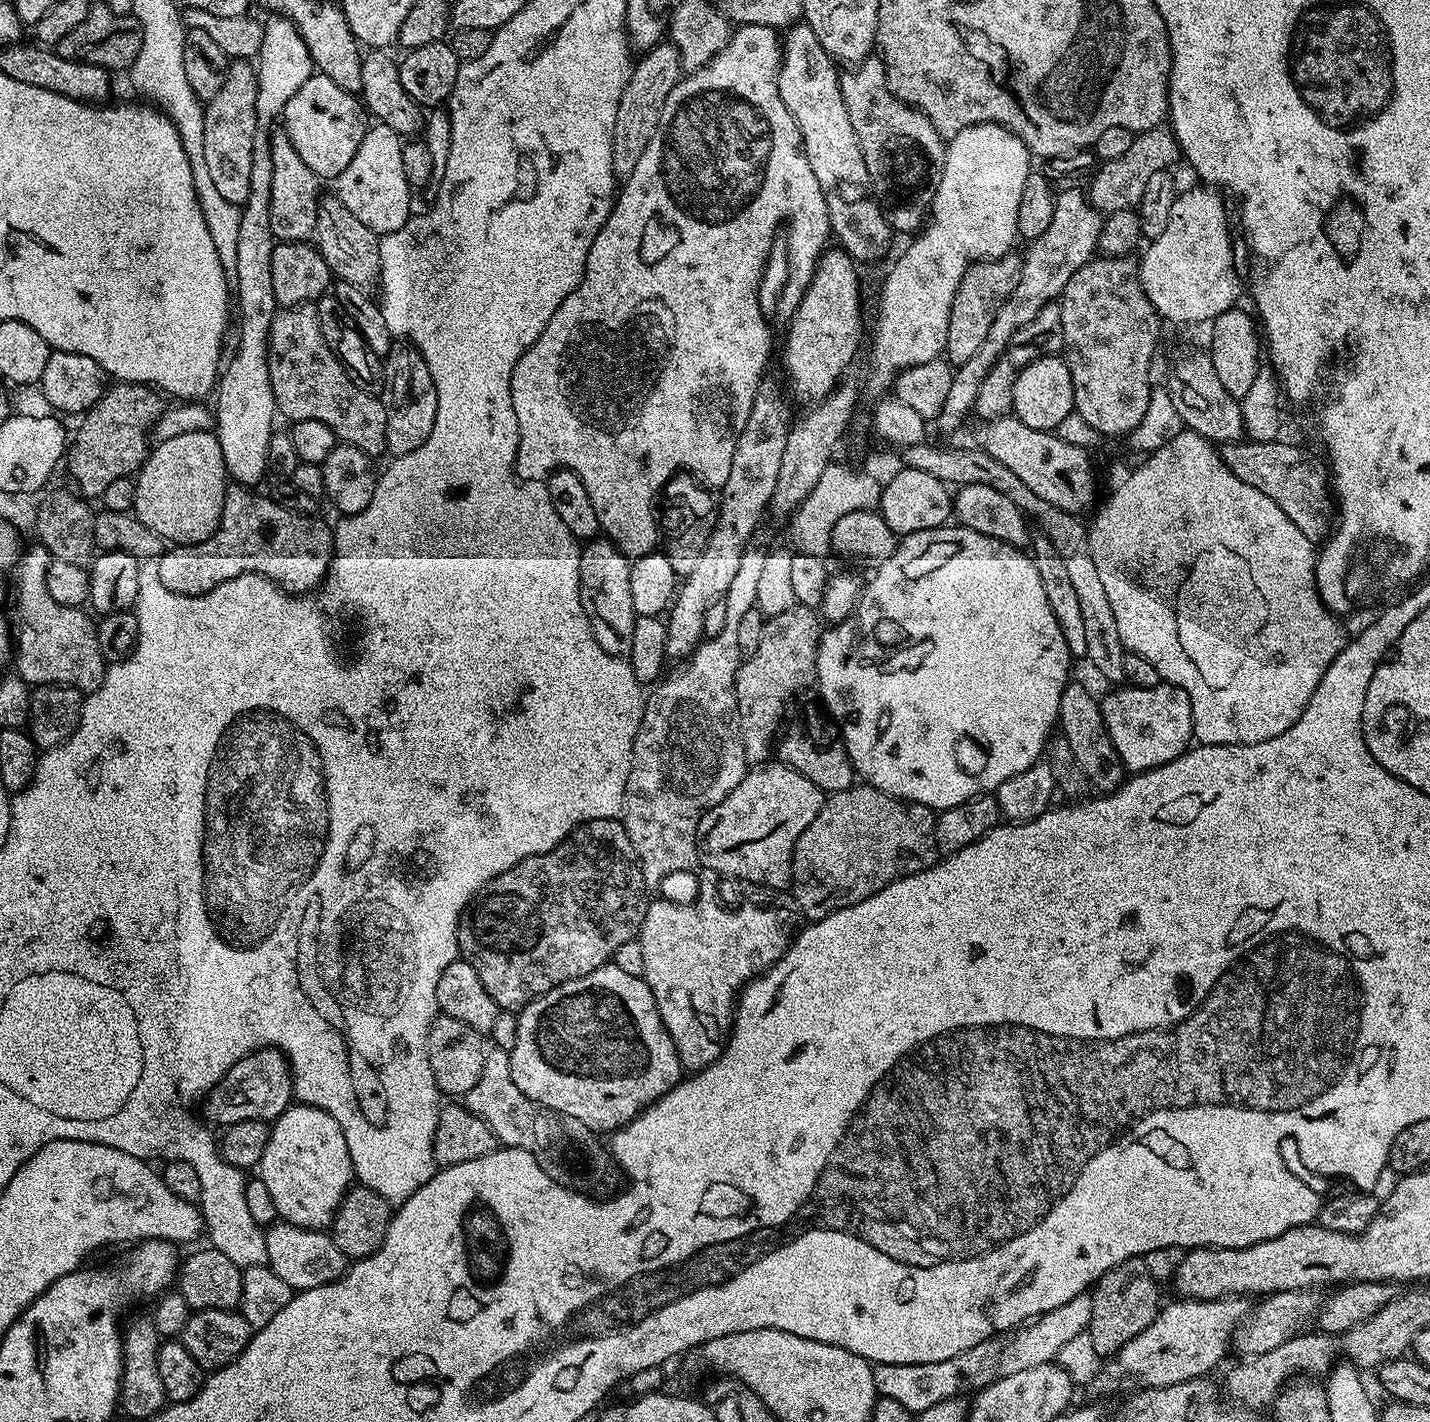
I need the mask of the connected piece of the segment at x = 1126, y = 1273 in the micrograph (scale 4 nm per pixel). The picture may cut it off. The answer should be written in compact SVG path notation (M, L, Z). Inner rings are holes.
M1135 1256L1126 1262L1118 1262L1091 1289L1092 1313L1087 1334L1092 1343L1092 1350L1101 1358L1111 1358L1117 1350L1126 1346L1132 1338L1138 1338L1150 1322L1158 1315L1162 1307L1160 1300L1161 1285L1152 1276L1152 1269L1147 1259Z

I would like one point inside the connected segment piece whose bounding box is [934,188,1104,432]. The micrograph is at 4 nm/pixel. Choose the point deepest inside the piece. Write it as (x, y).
(1070, 241)

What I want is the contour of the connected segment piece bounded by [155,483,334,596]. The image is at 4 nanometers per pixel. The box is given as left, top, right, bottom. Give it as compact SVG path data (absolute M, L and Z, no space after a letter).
M233 483L225 490L225 500L224 505L222 506L221 520L218 522L217 529L213 532L213 536L210 537L210 539L198 542L197 544L181 544L179 546L169 547L167 551L165 551L163 555L155 561L155 566L158 570L158 578L162 582L162 586L166 586L166 590L172 590L174 594L201 596L203 592L208 592L214 586L218 586L230 578L238 578L242 574L258 574L259 576L264 576L267 580L272 580L274 583L279 584L280 587L289 594L308 594L313 590L319 589L321 585L323 585L325 576L328 575L328 568L332 564L332 557L334 555L332 550L333 535L333 529L329 527L329 525L327 528L327 526L320 521L320 518L317 518L316 516L300 516L297 512L286 510L279 502L277 502L277 500L273 500L271 495L264 494L264 496L259 496L259 494L256 493L256 490L253 490L251 487Z

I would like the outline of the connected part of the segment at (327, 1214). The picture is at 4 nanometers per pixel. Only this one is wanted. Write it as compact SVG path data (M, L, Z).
M293 1103L271 1125L268 1145L258 1165L258 1178L266 1182L281 1221L300 1228L327 1229L354 1184L342 1126L330 1118L328 1110Z

